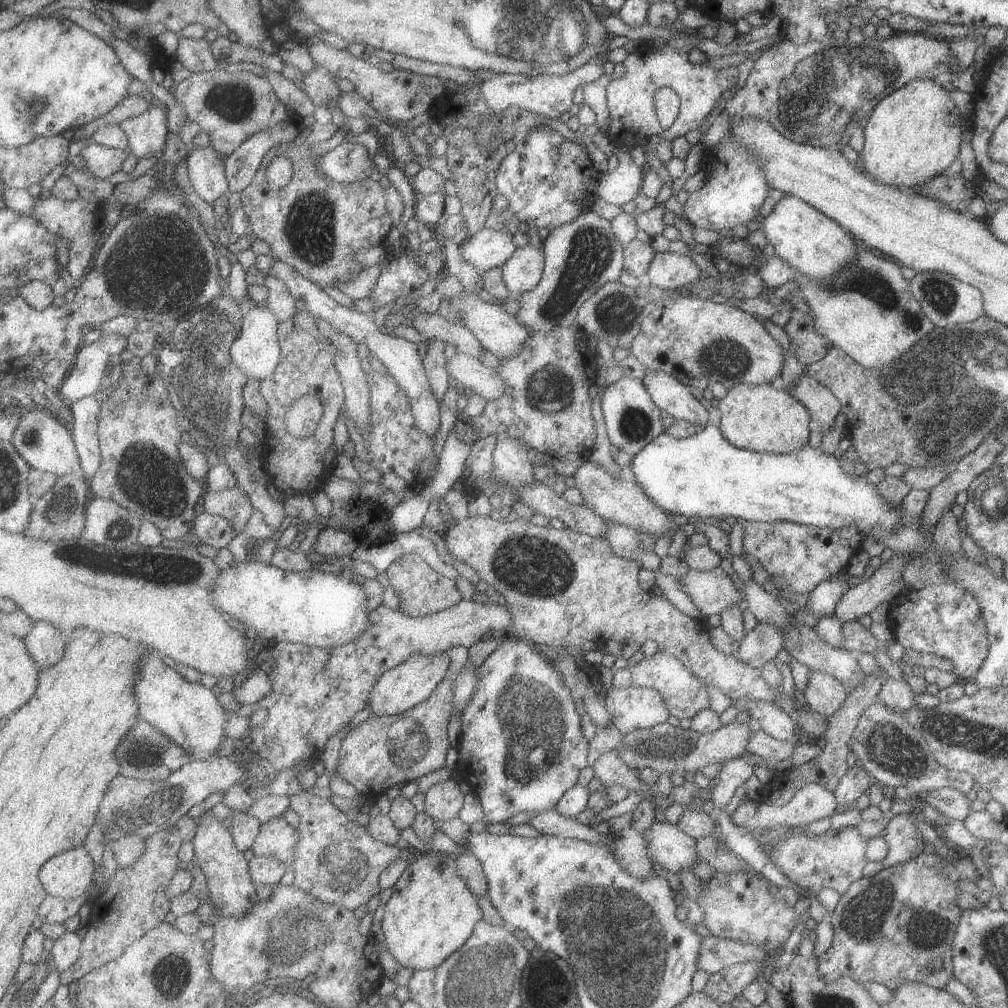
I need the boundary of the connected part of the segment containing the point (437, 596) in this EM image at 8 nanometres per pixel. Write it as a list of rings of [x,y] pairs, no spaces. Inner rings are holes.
[[[404,554],[388,568],[391,587],[402,600],[400,610],[415,617],[433,615],[460,604],[465,599],[457,580],[442,576],[423,556]]]

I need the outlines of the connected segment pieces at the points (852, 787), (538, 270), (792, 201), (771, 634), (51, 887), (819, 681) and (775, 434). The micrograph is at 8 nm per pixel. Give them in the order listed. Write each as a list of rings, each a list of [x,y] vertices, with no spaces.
[[[859,763],[849,767],[846,774],[840,778],[836,787],[836,802],[838,804],[855,804],[858,798],[873,784],[873,778]]]
[[[533,242],[518,248],[504,266],[510,290],[522,295],[536,290],[544,280],[546,266],[547,254],[541,244]]]
[[[785,195],[773,207],[772,212],[762,221],[768,243],[775,248],[776,255],[787,261],[794,270],[804,272],[808,280],[822,280],[838,274],[856,258],[856,244],[848,232],[836,222],[794,195]]]
[[[758,622],[754,630],[745,634],[741,639],[738,652],[735,654],[736,660],[746,662],[750,668],[762,668],[763,664],[776,659],[776,654],[784,646],[782,630]]]
[[[85,847],[69,850],[52,858],[42,870],[49,894],[65,899],[77,899],[90,892],[96,878],[96,862]]]
[[[809,670],[807,686],[802,692],[808,706],[828,719],[840,708],[848,694],[838,678],[820,670]]]
[[[735,383],[728,391],[726,397],[719,400],[718,408],[722,412],[720,430],[726,440],[734,446],[749,451],[761,453],[780,453],[781,455],[802,450],[809,445],[808,436],[813,429],[813,422],[809,410],[784,389],[777,390],[770,383],[752,385],[748,383]]]

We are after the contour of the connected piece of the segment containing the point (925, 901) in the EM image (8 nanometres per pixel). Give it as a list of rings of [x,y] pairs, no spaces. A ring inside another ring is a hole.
[[[926,841],[924,850],[914,856],[910,862],[898,866],[886,867],[872,877],[861,877],[841,894],[840,900],[829,919],[833,924],[834,938],[828,952],[817,956],[818,966],[826,982],[834,982],[838,978],[848,977],[858,982],[878,982],[891,991],[906,982],[920,982],[946,988],[946,983],[953,977],[953,940],[958,928],[962,908],[958,906],[961,892],[958,884],[962,880],[976,882],[979,873],[967,855],[958,862],[946,863],[934,844]],[[932,960],[942,962],[942,970],[938,970],[938,980],[932,980],[933,973],[926,974],[927,964]]]

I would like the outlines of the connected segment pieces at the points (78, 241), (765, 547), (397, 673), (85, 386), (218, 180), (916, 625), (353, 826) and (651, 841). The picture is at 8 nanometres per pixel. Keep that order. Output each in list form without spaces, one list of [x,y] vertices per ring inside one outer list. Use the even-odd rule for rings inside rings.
[[[52,195],[41,200],[38,198],[34,216],[54,234],[66,238],[70,246],[70,263],[68,268],[77,283],[85,280],[91,269],[96,246],[100,244],[103,231],[106,230],[106,211],[103,203],[94,203],[80,197],[75,201],[65,201]]]
[[[778,520],[776,522],[742,521],[743,552],[754,556],[763,566],[763,576],[786,582],[790,594],[809,594],[823,580],[846,569],[857,551],[846,540],[849,528],[830,530]]]
[[[416,652],[408,662],[384,673],[370,698],[371,714],[378,716],[404,714],[430,700],[441,682],[450,676],[450,666],[452,660],[449,653],[426,656],[422,652]]]
[[[103,334],[92,344],[85,344],[79,354],[78,362],[70,368],[58,394],[71,405],[82,398],[103,391],[104,376],[112,358],[121,355],[127,349],[129,336],[121,334]]]
[[[193,146],[187,158],[190,180],[194,188],[208,202],[216,202],[223,195],[230,195],[226,166],[213,147]]]
[[[941,583],[938,585],[928,585],[920,590],[910,590],[907,588],[902,593],[896,595],[890,602],[886,622],[893,630],[895,639],[905,648],[914,649],[924,653],[932,653],[940,658],[946,658],[952,662],[954,670],[960,682],[974,681],[980,668],[984,666],[984,660],[988,656],[988,632],[984,616],[980,612],[980,604],[974,598],[974,594],[966,592],[964,586],[954,583]]]
[[[301,792],[292,797],[292,809],[300,816],[300,832],[302,840],[296,848],[296,860],[294,860],[294,872],[296,880],[294,886],[305,890],[323,901],[347,906],[350,910],[358,910],[382,892],[381,878],[384,870],[400,858],[409,860],[408,848],[398,848],[396,845],[386,844],[376,838],[372,838],[368,825],[361,825],[360,822],[342,812],[332,800],[317,796],[312,792]]]
[[[662,818],[652,822],[650,828],[643,830],[646,850],[650,860],[669,872],[689,870],[698,858],[696,839],[683,833],[677,824]]]

